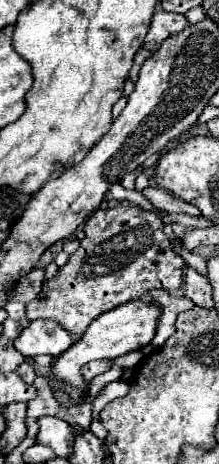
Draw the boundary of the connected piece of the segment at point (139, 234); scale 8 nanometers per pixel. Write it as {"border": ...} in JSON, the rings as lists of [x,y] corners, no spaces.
{"border":[[[111,206],[93,212],[85,222],[85,238],[81,240],[79,250],[71,254],[69,262],[59,268],[51,280],[43,282],[41,294],[27,304],[27,320],[33,322],[37,318],[49,318],[61,324],[67,332],[81,336],[99,314],[109,312],[123,302],[137,300],[149,288],[177,290],[181,286],[181,270],[185,262],[173,252],[171,242],[167,242],[167,236],[163,234],[163,226],[165,224],[157,214],[139,206]]]}

